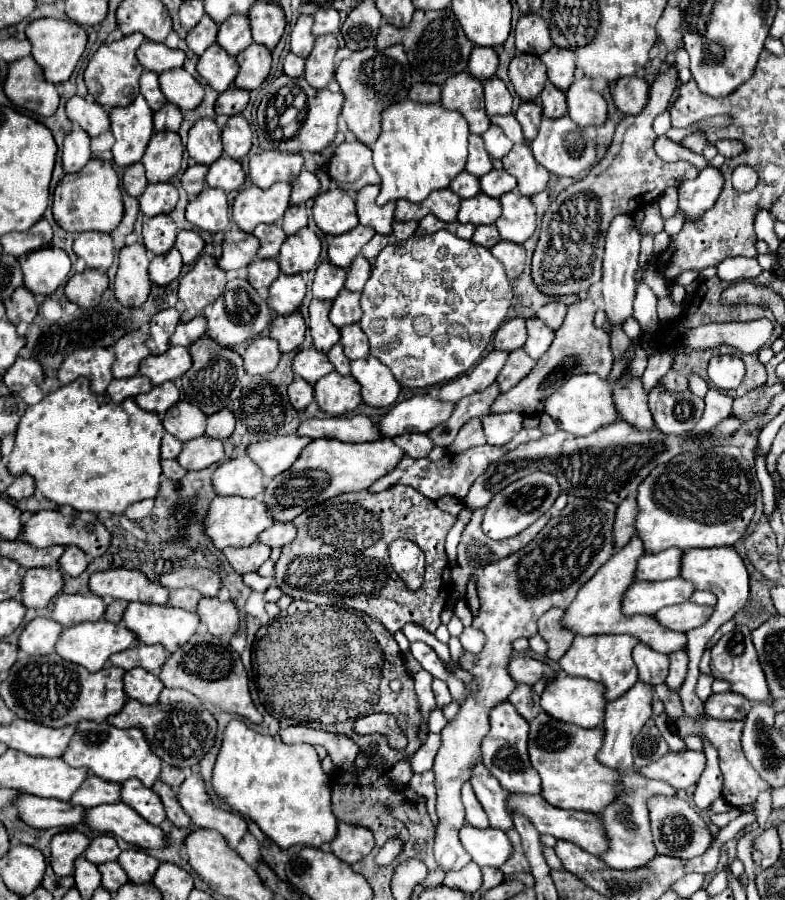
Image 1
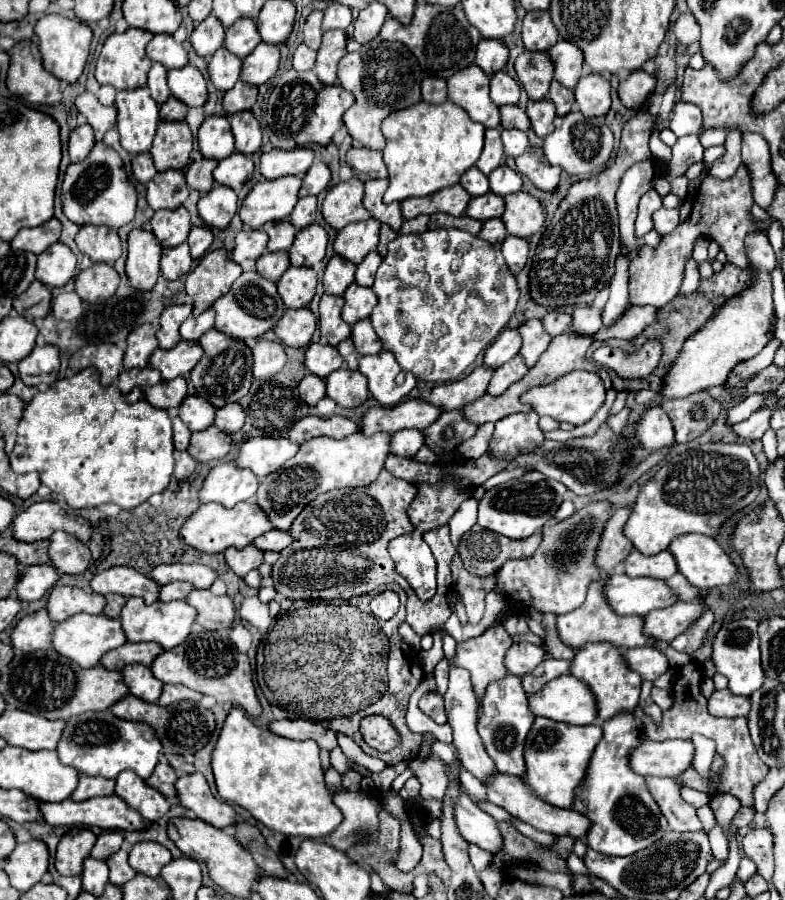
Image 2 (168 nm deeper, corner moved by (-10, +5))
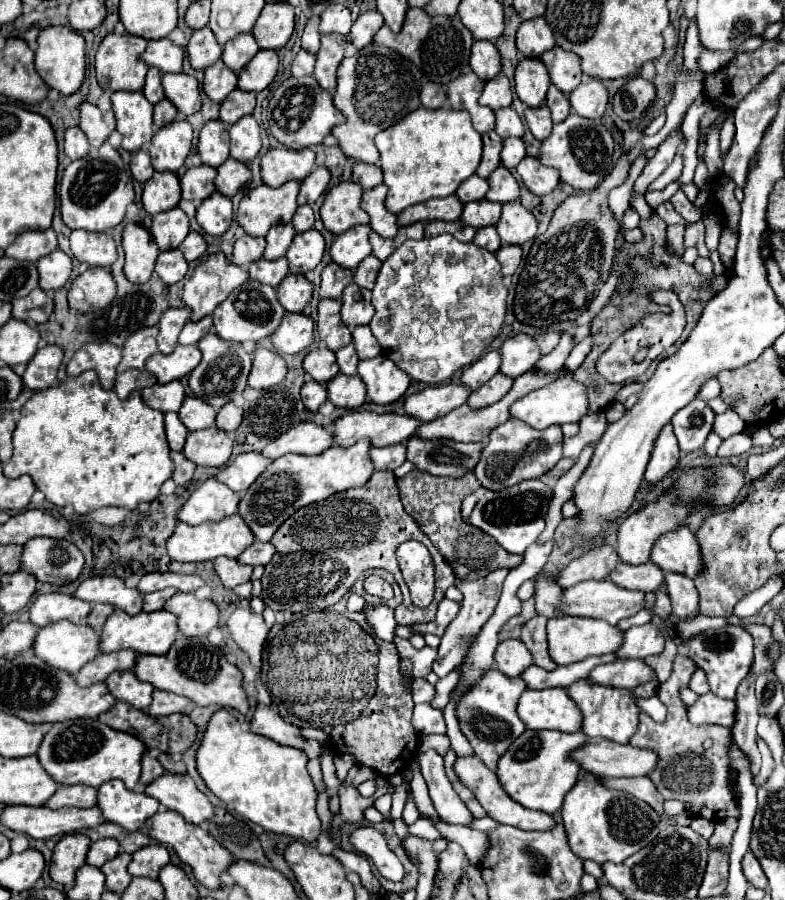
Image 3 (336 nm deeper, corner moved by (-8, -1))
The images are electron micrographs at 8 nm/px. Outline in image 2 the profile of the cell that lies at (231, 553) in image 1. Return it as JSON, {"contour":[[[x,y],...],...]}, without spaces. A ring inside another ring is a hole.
{"contour":[[[249,544],[241,550],[229,548],[229,550],[225,550],[225,560],[237,576],[245,576],[247,572],[251,572],[263,564],[263,552],[257,550],[253,544]]]}

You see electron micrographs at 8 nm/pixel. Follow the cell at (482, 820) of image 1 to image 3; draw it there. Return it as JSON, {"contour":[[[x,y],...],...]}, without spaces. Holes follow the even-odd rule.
{"contour":[[[419,736],[419,752],[425,752],[427,748],[435,748],[441,756],[449,748],[447,736]]]}

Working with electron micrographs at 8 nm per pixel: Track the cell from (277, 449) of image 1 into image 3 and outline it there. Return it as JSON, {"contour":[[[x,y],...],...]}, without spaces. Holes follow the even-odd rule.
{"contour":[[[259,452],[239,454],[231,464],[227,464],[215,474],[215,480],[227,484],[233,492],[241,494],[257,480],[257,476],[263,472],[263,468],[267,468],[269,462],[271,460],[259,456]]]}

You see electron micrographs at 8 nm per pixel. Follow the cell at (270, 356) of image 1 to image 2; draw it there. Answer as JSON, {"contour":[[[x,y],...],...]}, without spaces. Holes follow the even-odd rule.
{"contour":[[[257,340],[253,346],[253,376],[255,378],[271,378],[281,372],[287,362],[287,354],[283,344],[271,340]]]}

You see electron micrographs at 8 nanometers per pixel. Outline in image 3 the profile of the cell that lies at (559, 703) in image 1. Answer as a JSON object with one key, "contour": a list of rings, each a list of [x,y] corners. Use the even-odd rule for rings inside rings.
{"contour":[[[547,688],[547,690],[525,690],[517,702],[517,714],[529,730],[559,730],[577,732],[579,730],[579,710],[571,704],[567,690]]]}

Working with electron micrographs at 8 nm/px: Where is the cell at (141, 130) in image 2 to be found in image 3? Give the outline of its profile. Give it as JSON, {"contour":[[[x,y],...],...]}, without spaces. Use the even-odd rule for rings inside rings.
{"contour":[[[113,92],[113,112],[117,130],[123,134],[123,148],[129,152],[141,150],[153,138],[153,106],[143,92]]]}

